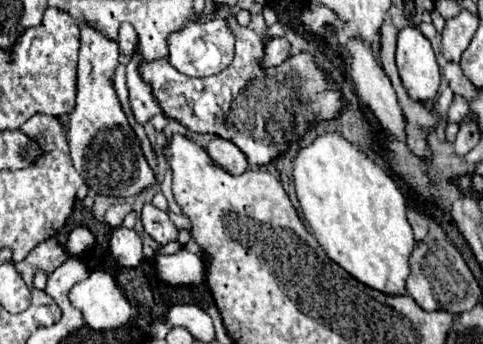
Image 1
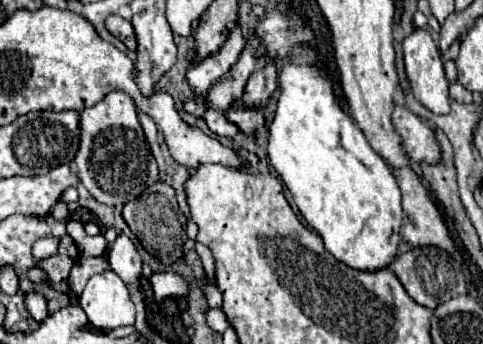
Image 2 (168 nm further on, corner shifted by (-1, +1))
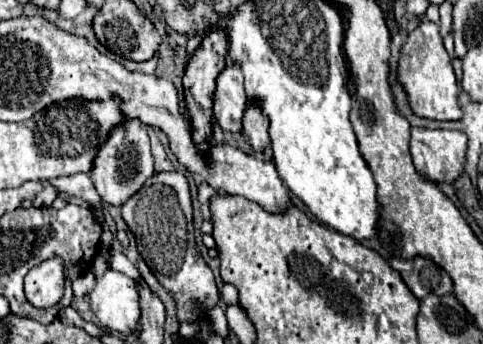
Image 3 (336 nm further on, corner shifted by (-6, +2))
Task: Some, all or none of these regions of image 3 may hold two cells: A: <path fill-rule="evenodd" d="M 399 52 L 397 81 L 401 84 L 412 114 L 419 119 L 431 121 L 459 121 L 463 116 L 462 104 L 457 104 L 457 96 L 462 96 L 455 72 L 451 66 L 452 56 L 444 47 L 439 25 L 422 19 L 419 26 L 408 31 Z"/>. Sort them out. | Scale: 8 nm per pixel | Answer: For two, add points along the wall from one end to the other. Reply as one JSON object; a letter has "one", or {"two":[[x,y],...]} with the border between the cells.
{"A":"one"}

